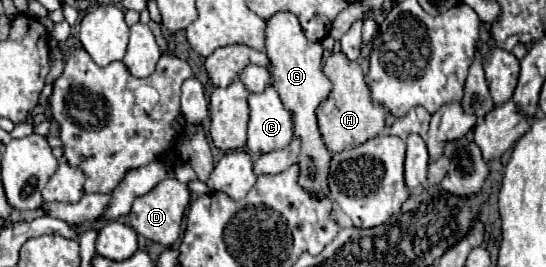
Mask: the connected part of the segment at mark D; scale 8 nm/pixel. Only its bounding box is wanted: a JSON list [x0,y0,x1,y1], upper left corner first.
[130,177,190,247]

